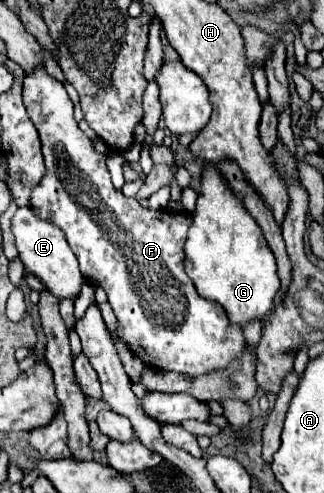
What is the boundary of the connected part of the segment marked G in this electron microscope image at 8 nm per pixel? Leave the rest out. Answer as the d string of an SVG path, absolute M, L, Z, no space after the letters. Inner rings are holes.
M213 163L203 165L201 191L193 211L193 225L185 241L185 271L203 299L219 303L229 321L245 327L255 317L265 317L279 291L277 263L261 233L261 227L245 213L245 207L221 181Z

